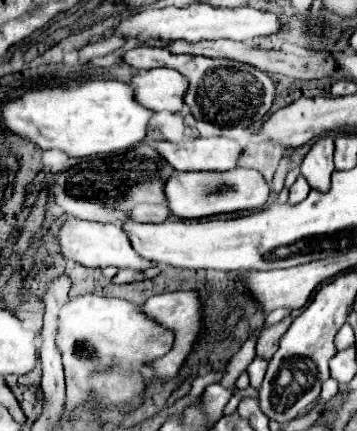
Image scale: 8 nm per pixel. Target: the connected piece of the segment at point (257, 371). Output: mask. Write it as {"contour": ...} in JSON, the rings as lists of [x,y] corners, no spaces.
{"contour":[[[256,356],[256,358],[250,362],[250,366],[248,366],[248,374],[250,374],[250,384],[252,384],[254,388],[260,386],[260,380],[264,378],[266,366],[268,366],[268,362],[264,362],[260,356]]]}

